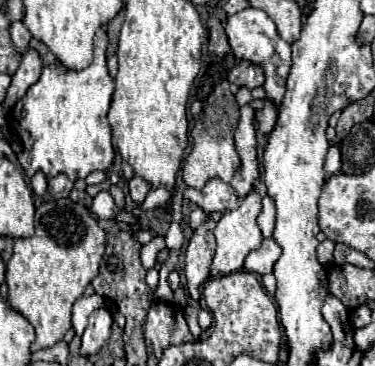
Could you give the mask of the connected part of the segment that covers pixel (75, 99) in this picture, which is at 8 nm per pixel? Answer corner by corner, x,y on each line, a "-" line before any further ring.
100,28
94,36
94,60
84,70
64,68
56,56
38,40
30,40
30,46
44,58
44,72
36,84
32,84
26,96
20,100
18,136
22,150
18,162
26,176
44,172
48,178
66,174
72,182
86,178
96,170
108,170
114,162
112,130
108,124
110,100
114,94
114,82
106,68
106,32

